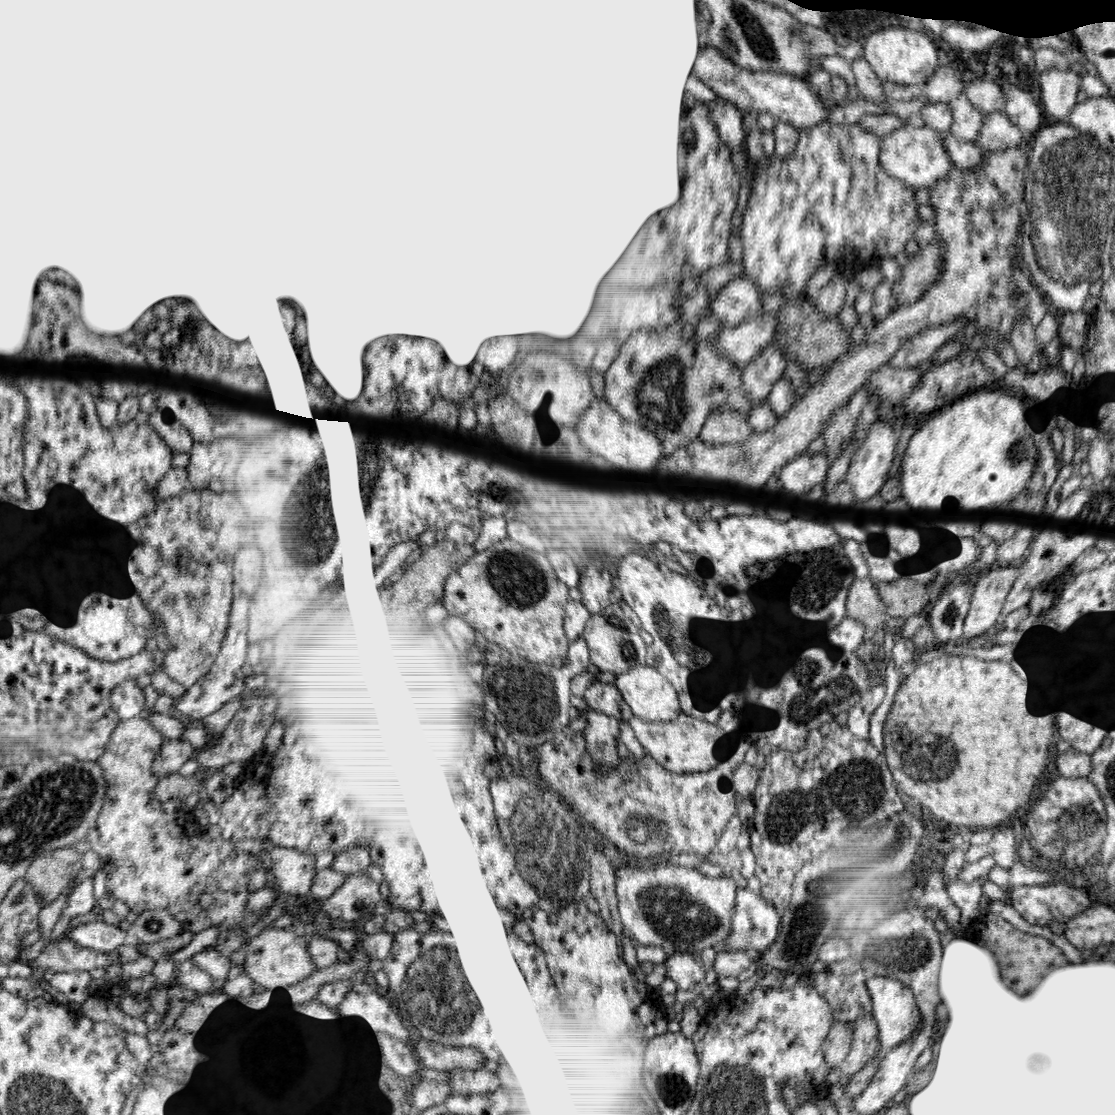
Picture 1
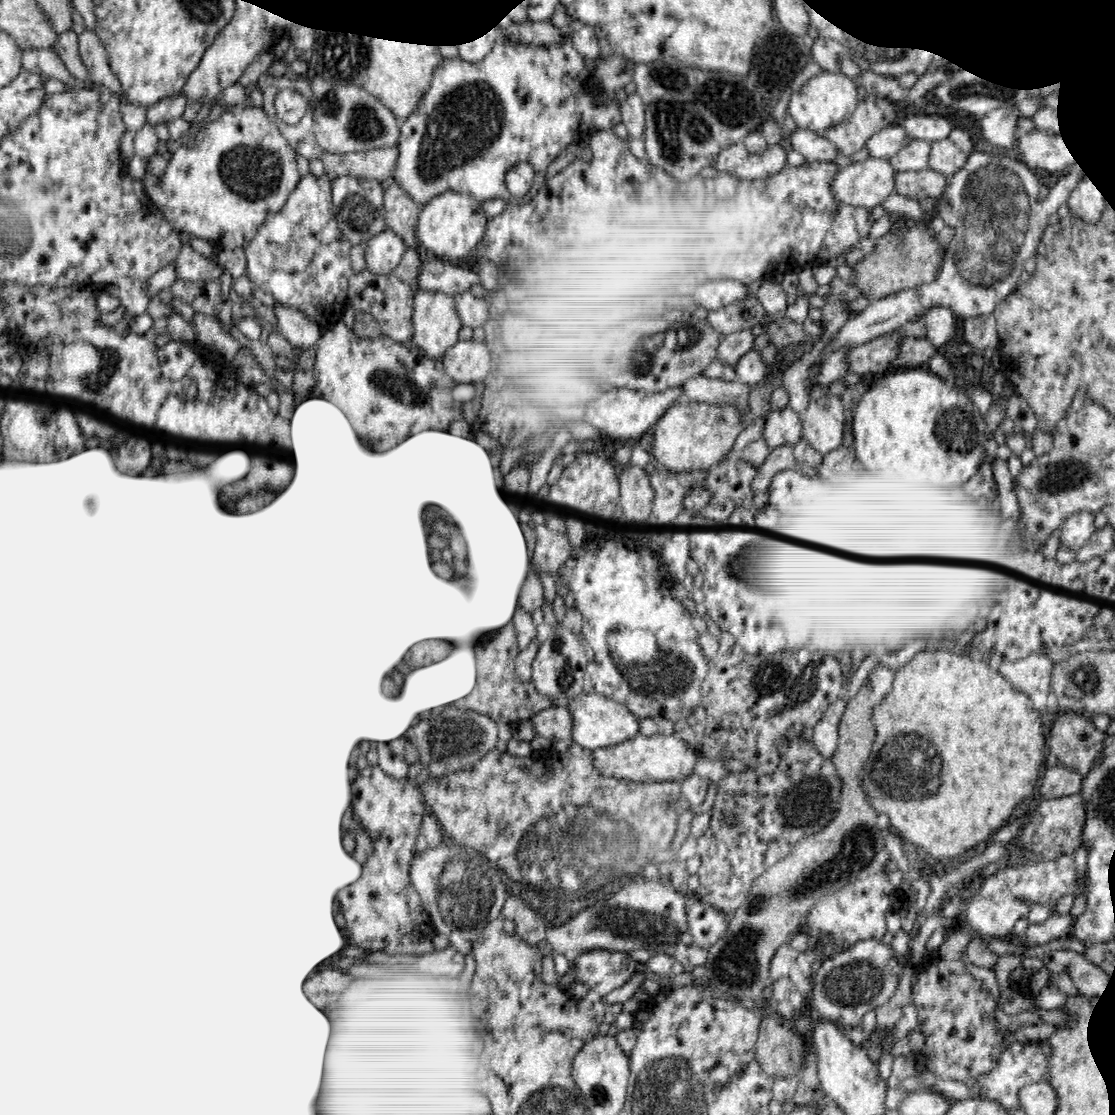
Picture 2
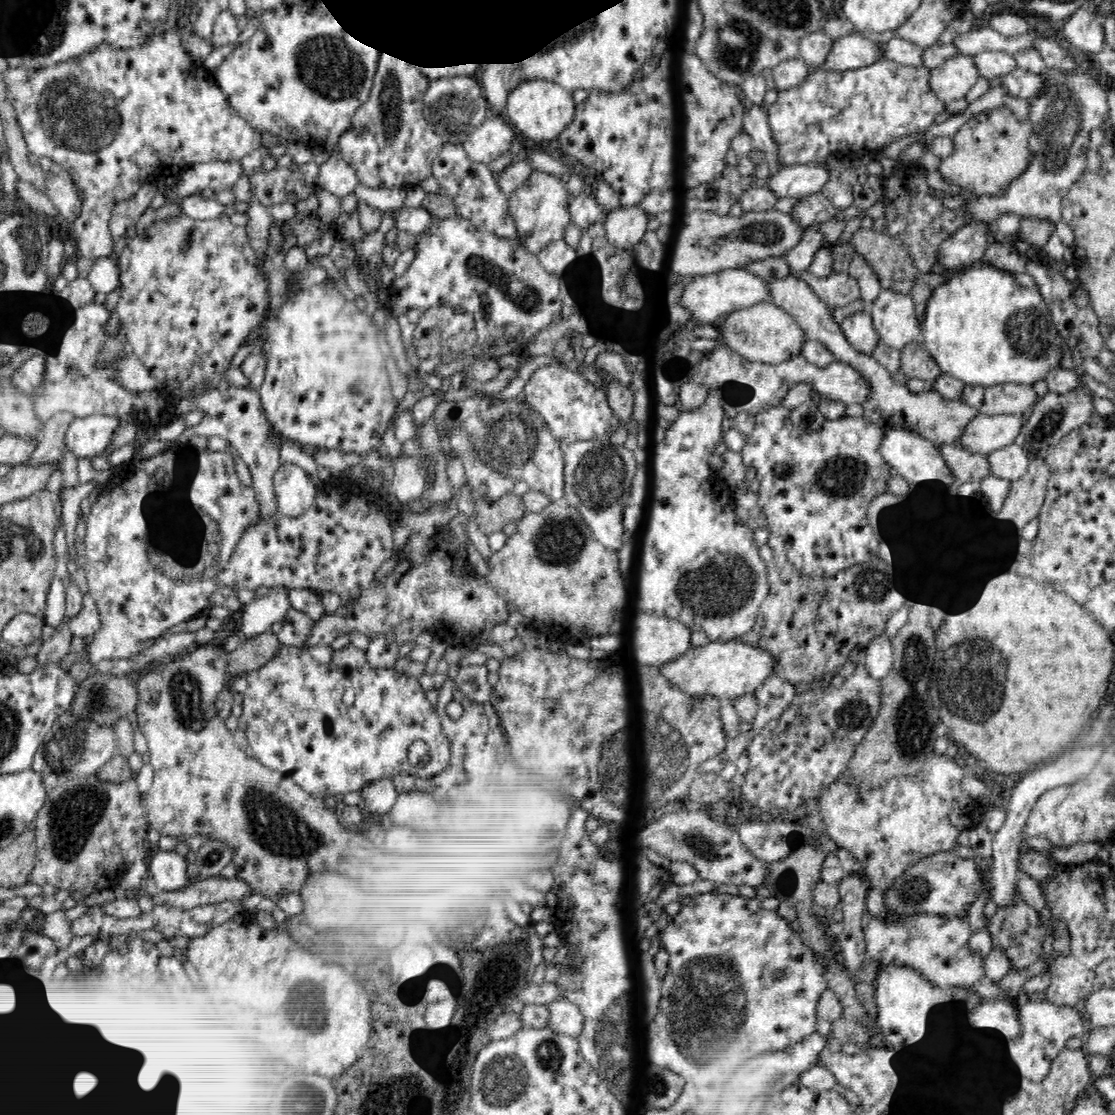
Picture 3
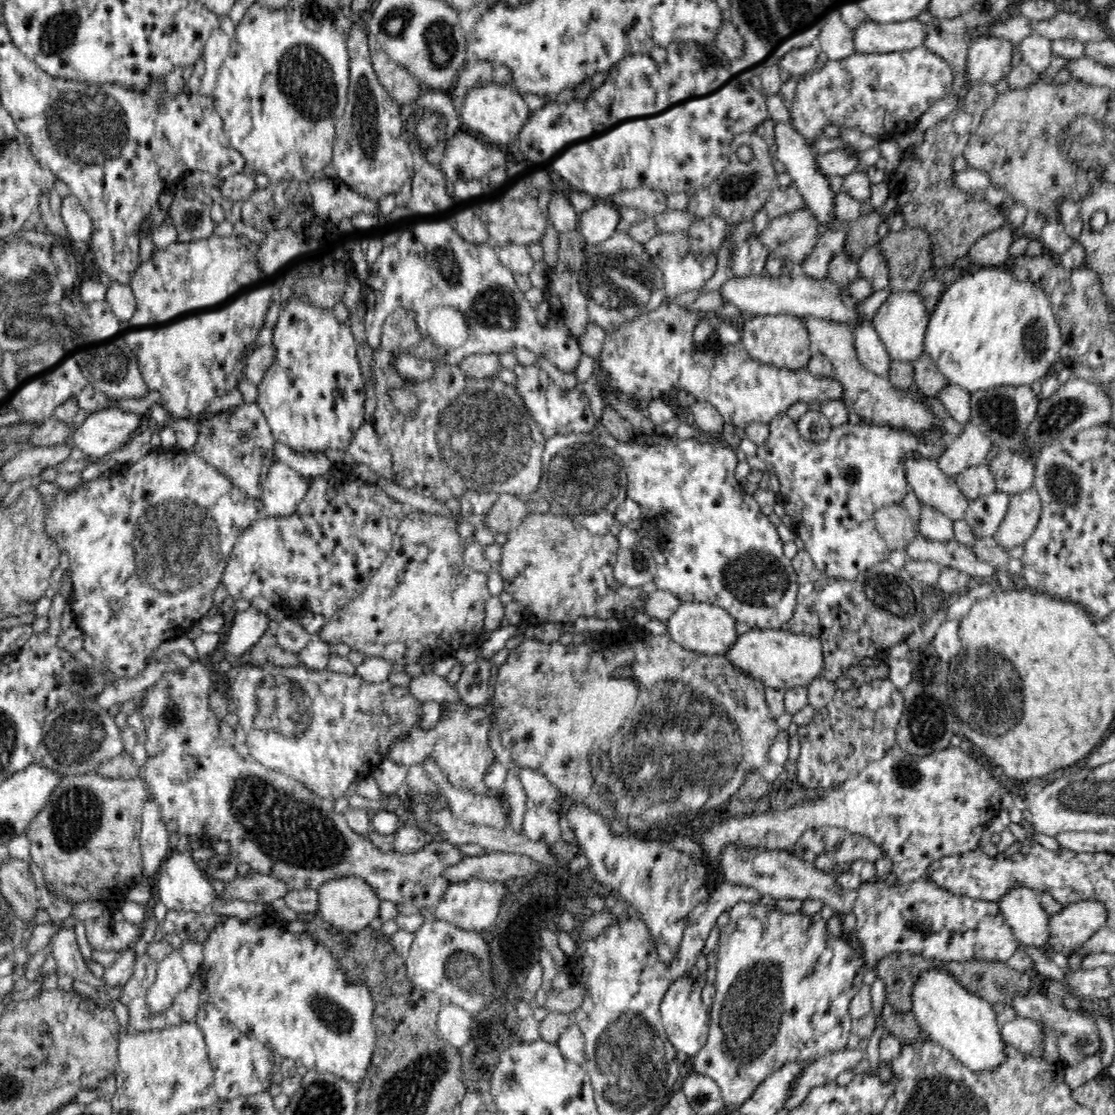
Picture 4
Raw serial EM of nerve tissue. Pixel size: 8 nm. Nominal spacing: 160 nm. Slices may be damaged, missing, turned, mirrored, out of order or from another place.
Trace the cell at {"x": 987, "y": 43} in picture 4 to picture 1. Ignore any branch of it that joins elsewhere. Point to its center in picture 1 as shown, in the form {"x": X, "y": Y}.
{"x": 916, "y": 157}

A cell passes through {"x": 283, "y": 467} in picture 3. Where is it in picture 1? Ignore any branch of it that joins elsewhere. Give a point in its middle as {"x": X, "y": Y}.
{"x": 248, "y": 571}

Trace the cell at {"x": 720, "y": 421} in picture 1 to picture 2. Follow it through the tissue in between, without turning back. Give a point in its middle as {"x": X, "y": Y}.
{"x": 700, "y": 389}

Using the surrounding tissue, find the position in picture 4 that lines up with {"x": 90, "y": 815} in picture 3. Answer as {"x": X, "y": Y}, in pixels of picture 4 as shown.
{"x": 84, "y": 818}

